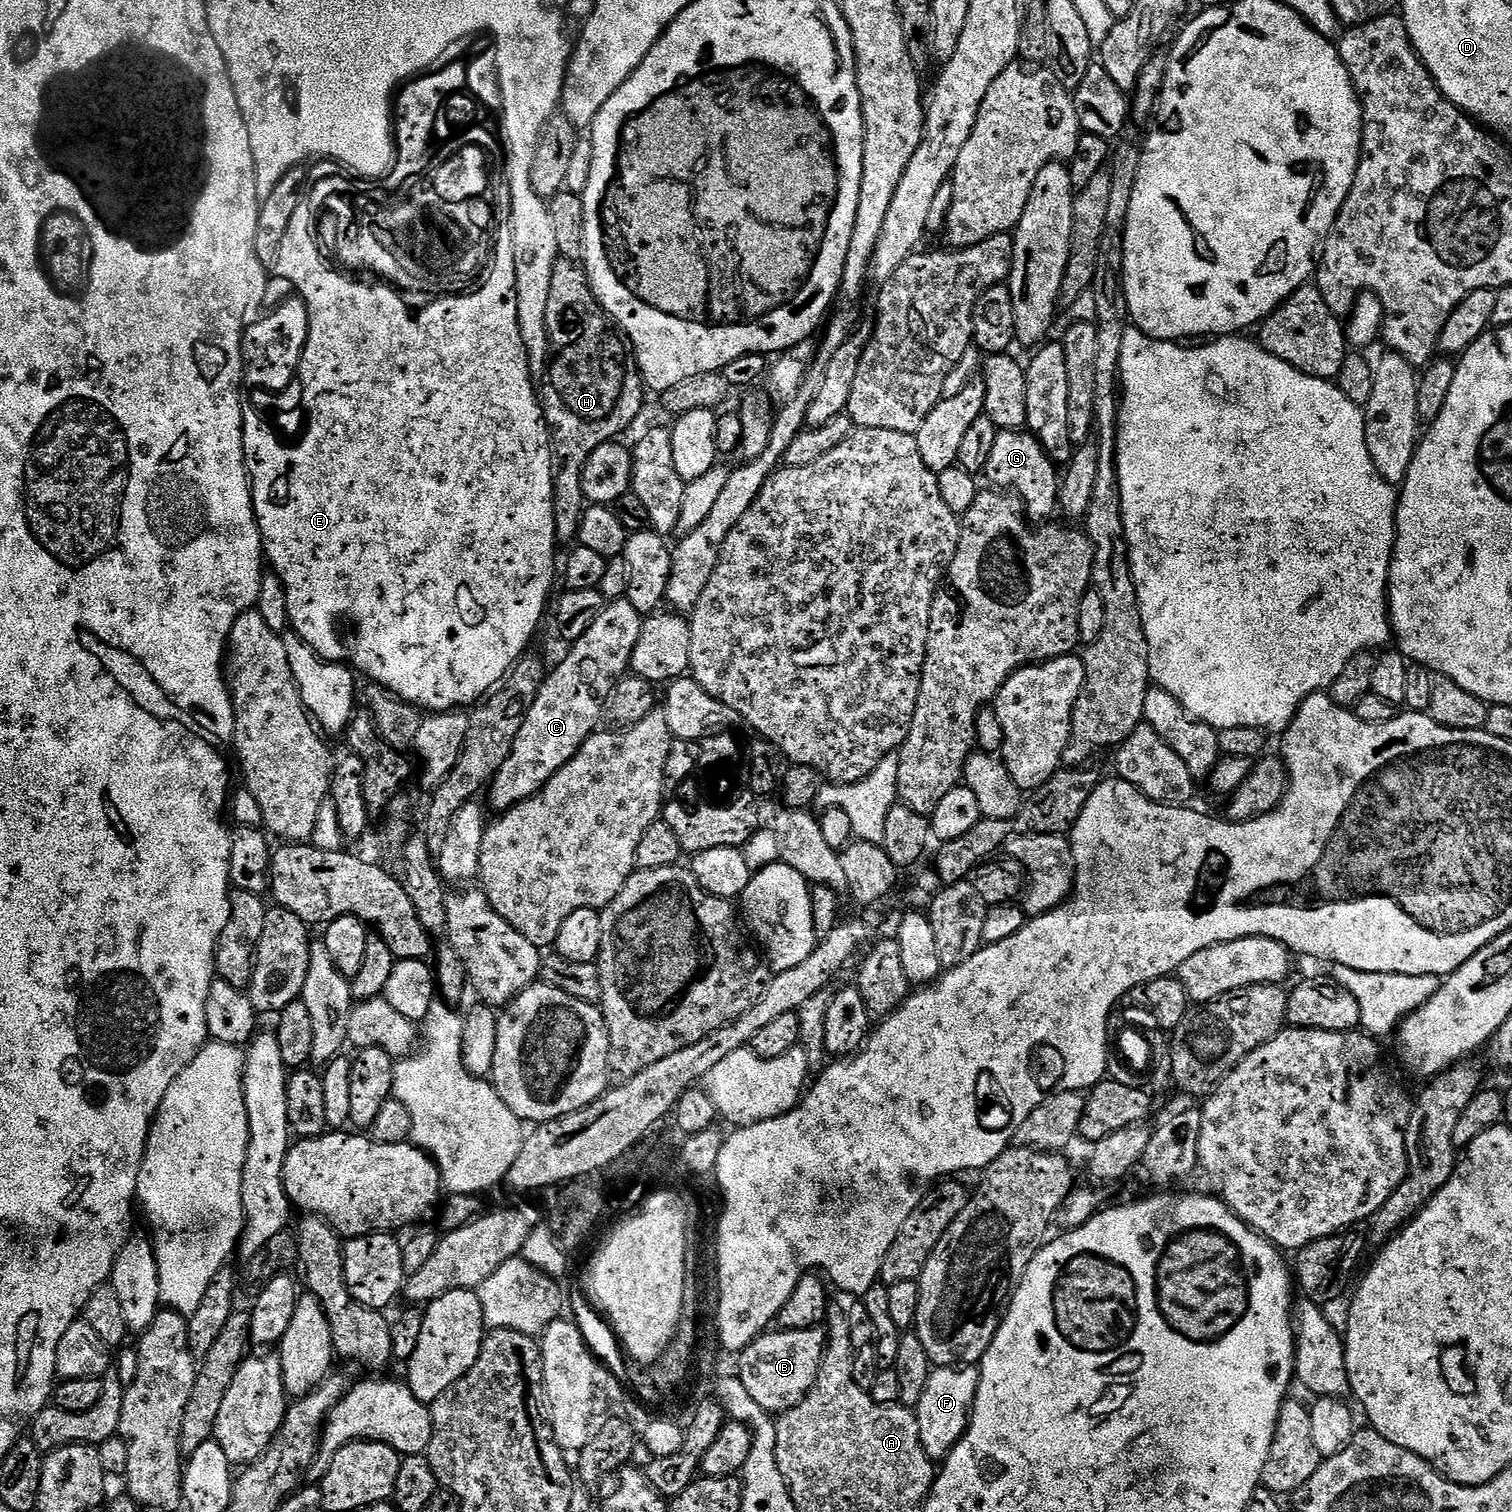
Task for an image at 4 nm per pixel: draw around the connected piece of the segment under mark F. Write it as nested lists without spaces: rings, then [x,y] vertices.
[[[957,1366],[954,1368],[933,1367],[929,1381],[922,1393],[921,1401],[914,1409],[918,1418],[918,1430],[922,1446],[933,1462],[942,1462],[954,1450],[972,1419],[972,1407],[980,1385],[980,1369],[976,1366]]]

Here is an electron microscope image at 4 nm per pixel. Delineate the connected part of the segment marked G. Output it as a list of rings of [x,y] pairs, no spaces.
[[[1027,430],[1001,432],[994,442],[990,462],[986,462],[983,475],[988,476],[989,485],[1019,496],[1024,510],[1032,522],[1048,522],[1057,515],[1057,500],[1061,488],[1061,473],[1058,466],[1046,454],[1038,438]]]

